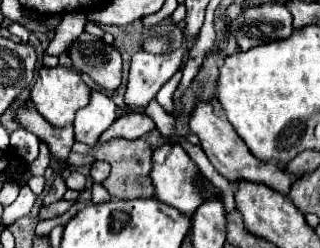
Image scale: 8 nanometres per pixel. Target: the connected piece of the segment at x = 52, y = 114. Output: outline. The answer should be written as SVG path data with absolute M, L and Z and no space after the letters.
M40 67L32 87L32 105L56 127L70 125L80 107L90 101L92 89L82 81L80 73L66 67Z

